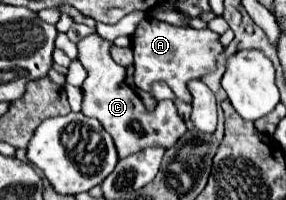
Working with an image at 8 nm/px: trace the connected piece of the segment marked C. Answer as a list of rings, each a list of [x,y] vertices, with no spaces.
[[[91,34],[87,38],[81,38],[77,42],[79,46],[79,62],[87,70],[87,78],[83,82],[83,108],[81,112],[85,116],[97,118],[103,128],[111,134],[119,158],[125,158],[129,154],[135,154],[139,150],[145,150],[147,146],[163,146],[171,148],[183,134],[185,134],[185,122],[177,114],[177,108],[173,100],[163,100],[157,104],[153,112],[147,112],[141,98],[125,84],[125,68],[115,64],[109,56],[111,42],[99,38],[97,34]]]

